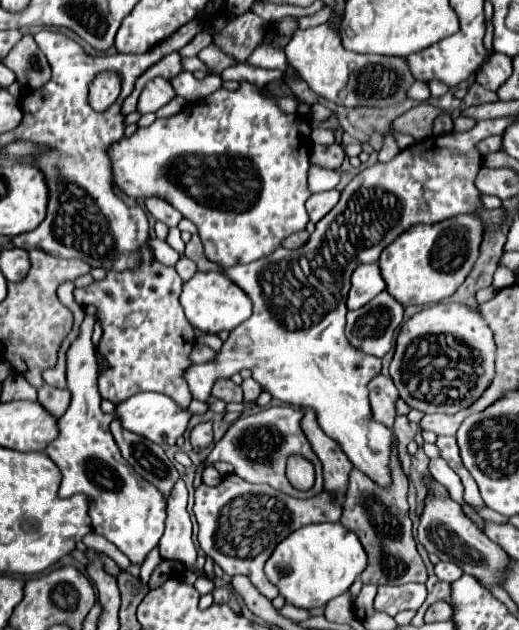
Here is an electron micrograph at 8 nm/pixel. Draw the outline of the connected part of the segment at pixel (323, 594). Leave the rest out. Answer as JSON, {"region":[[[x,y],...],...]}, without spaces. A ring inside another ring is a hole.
{"region":[[[318,523],[318,525],[306,525],[292,535],[288,535],[270,555],[266,561],[266,577],[280,589],[280,595],[286,599],[286,603],[300,607],[300,609],[318,609],[324,607],[330,599],[346,593],[354,579],[366,569],[366,553],[364,547],[358,543],[358,537],[352,531],[346,531],[342,523]]]}

